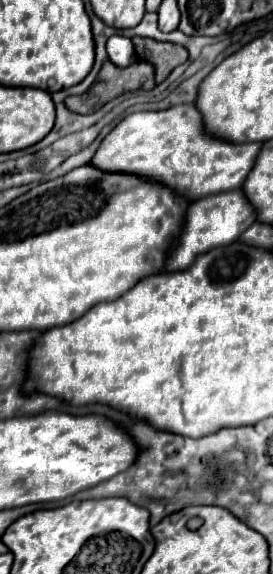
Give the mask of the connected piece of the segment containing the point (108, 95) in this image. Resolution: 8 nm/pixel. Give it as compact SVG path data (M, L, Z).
M106 60L96 82L92 84L92 88L82 96L68 96L64 100L64 104L72 112L90 114L124 92L138 90L138 88L152 90L154 86L156 86L156 82L154 82L154 66L152 64L140 60L126 68L118 68L116 64Z

